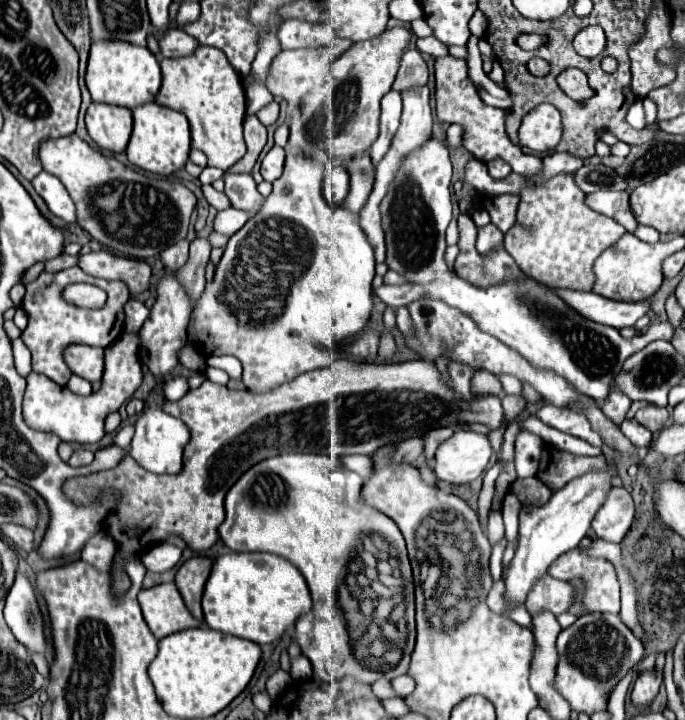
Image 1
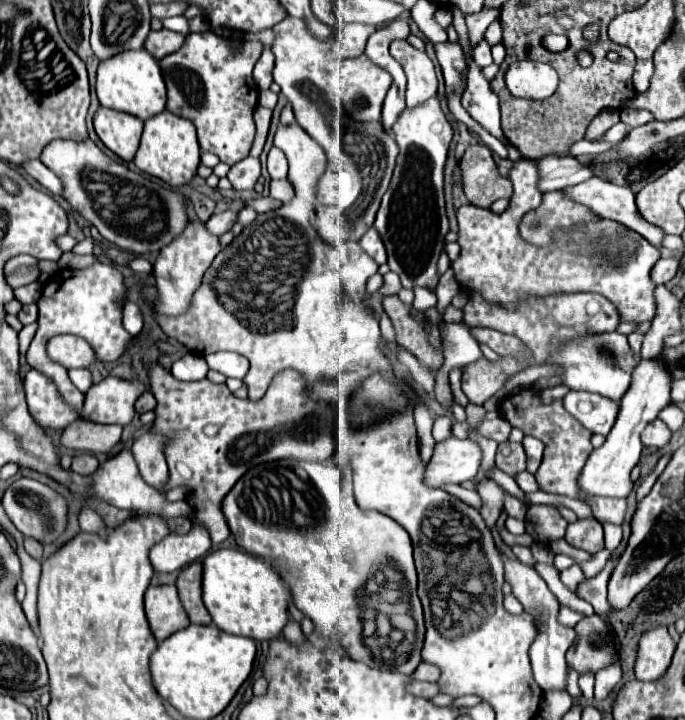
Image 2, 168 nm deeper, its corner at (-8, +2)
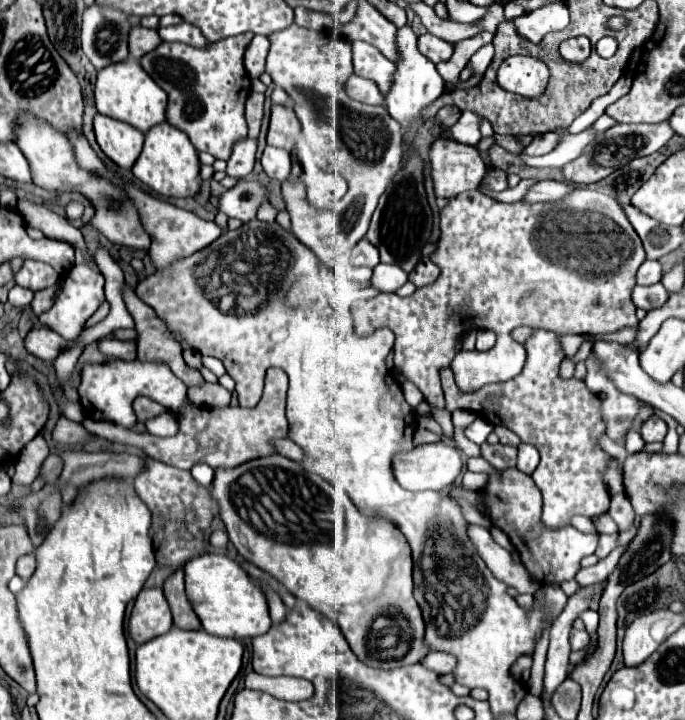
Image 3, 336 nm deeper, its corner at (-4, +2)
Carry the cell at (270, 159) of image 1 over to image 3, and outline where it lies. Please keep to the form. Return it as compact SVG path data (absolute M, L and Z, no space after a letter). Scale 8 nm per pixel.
M266 146L264 154L262 154L262 168L270 178L276 180L286 180L290 174L290 154L282 148L274 148L274 146Z

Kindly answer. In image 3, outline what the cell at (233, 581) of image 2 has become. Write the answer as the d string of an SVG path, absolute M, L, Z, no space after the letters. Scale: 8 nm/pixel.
M202 554L192 558L186 566L186 594L196 610L202 628L214 636L254 638L266 634L272 626L268 614L268 600L264 590L250 580L248 572L226 554Z

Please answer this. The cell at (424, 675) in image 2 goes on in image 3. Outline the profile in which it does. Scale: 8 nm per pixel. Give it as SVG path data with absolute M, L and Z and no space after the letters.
M428 652L428 654L424 656L422 664L424 664L428 670L436 672L436 674L448 674L448 672L452 672L452 668L454 668L454 656L442 654L442 652Z

